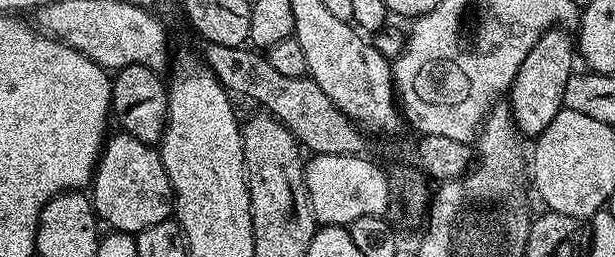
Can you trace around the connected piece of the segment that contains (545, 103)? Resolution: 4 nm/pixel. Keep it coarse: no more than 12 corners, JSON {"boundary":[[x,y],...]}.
{"boundary":[[538,37],[506,102],[521,136],[538,137],[564,107],[574,39]]}

